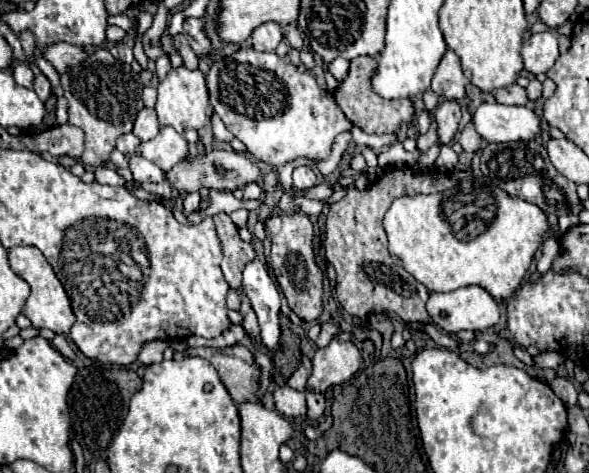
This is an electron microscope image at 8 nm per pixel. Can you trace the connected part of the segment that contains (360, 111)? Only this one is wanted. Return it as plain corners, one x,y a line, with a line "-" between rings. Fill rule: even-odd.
357,57
351,61
351,69
347,79
335,89
335,101
345,113
345,117
359,129
363,129
367,135
381,135
381,133
393,133
399,129
399,125
411,121
413,117
413,103
409,99
395,99
387,101
373,93
369,85
369,75
377,67
377,63
371,57

